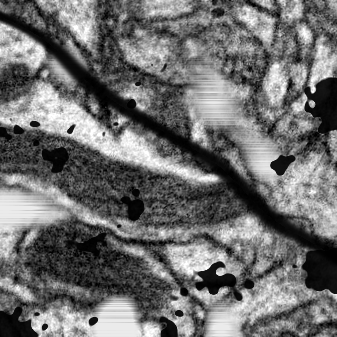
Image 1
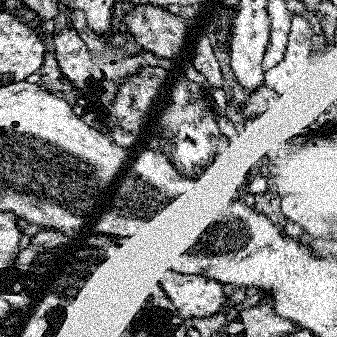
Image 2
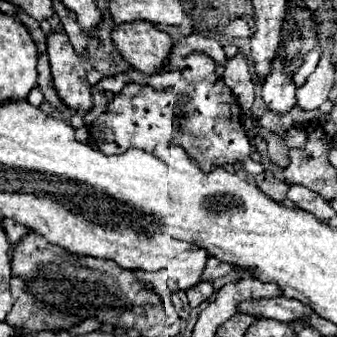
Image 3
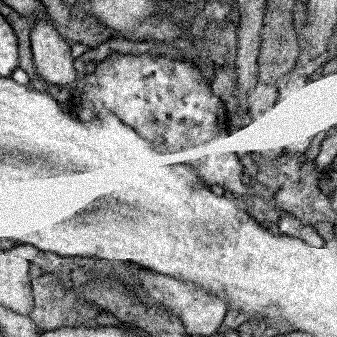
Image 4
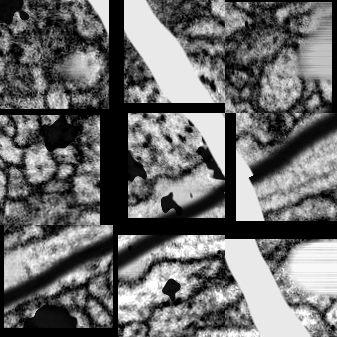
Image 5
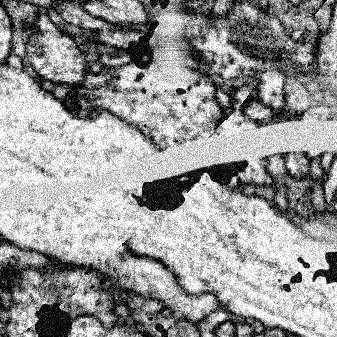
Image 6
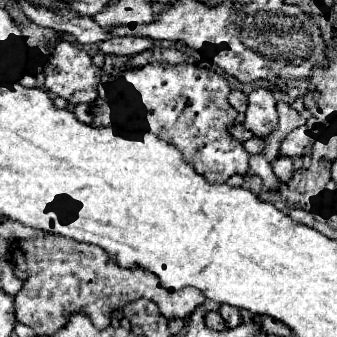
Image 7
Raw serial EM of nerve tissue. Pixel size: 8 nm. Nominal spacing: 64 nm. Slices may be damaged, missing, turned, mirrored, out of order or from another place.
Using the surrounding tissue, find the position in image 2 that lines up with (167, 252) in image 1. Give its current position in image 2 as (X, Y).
(167, 279)

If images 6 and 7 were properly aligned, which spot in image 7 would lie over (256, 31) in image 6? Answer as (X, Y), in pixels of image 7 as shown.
(271, 24)

